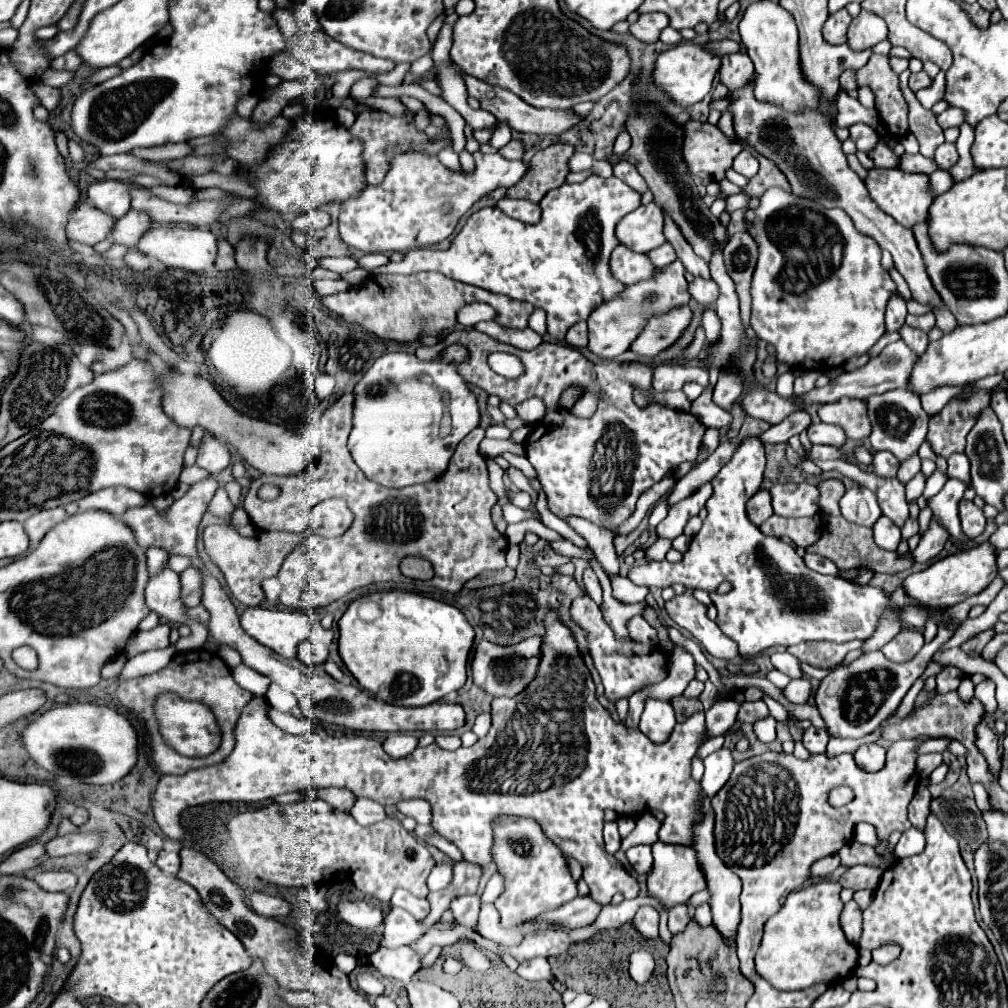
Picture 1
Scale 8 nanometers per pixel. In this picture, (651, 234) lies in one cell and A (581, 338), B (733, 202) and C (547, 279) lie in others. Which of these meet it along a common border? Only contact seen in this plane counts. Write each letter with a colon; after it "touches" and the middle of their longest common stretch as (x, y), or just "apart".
A: apart
B: apart
C: touches (619, 222)

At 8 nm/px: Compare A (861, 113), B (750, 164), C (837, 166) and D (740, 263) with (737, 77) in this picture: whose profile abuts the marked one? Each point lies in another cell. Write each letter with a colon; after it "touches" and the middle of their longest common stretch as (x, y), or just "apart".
A: apart
B: apart
C: touches (740, 87)
D: apart

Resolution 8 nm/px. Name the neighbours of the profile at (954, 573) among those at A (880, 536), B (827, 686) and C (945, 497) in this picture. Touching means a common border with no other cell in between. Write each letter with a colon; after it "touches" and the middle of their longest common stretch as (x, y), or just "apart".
A: apart
B: touches (972, 595)
C: touches (967, 548)

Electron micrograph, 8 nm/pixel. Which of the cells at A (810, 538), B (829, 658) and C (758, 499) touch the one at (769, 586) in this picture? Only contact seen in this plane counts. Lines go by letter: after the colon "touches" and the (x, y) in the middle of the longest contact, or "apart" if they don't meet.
A: touches (776, 536)
B: touches (825, 640)
C: touches (745, 509)

